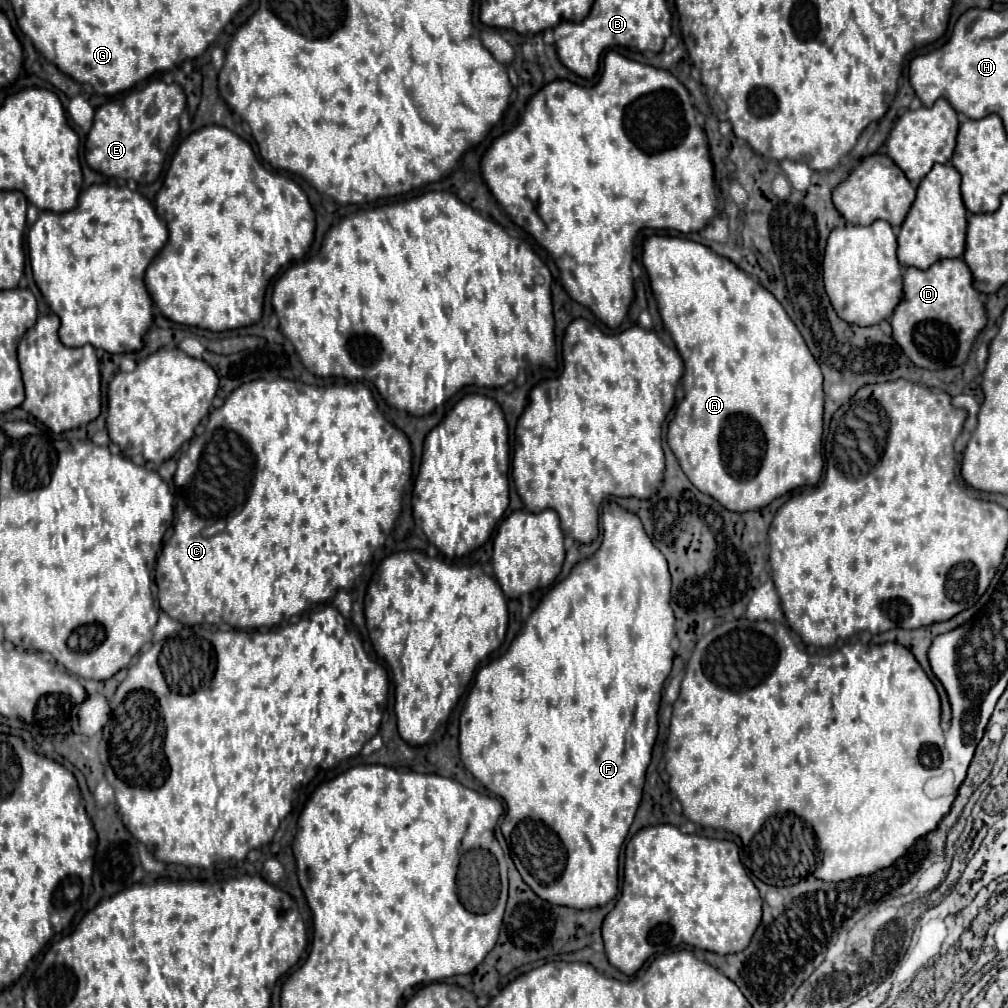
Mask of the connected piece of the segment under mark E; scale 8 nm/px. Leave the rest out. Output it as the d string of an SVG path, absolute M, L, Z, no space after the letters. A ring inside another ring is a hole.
M152 79L144 89L130 91L128 95L124 95L120 99L112 99L112 101L100 105L96 109L92 129L88 131L88 137L84 143L86 163L92 169L102 171L112 177L124 177L124 179L132 177L136 183L152 183L160 175L164 159L166 159L170 147L174 145L174 139L178 135L178 117L184 111L184 107L186 107L186 95L184 95L182 87L178 83L164 83L162 79ZM150 107L156 109L154 115L148 115Z

